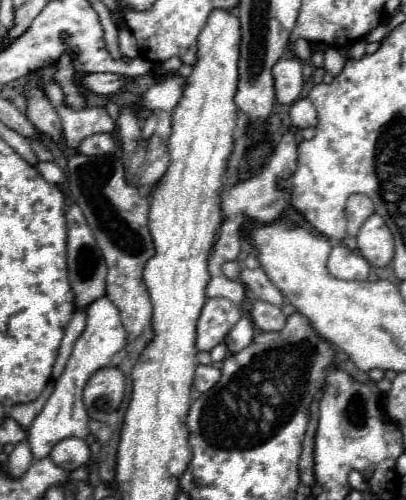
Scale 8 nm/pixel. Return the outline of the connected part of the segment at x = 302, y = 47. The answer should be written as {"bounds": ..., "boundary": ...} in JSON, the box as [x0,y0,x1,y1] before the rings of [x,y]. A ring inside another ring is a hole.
{"bounds":[294,39,312,60],"boundary":[[[298,39],[294,43],[294,52],[298,59],[300,60],[308,60],[312,56],[312,49],[308,41],[304,39]]]}

